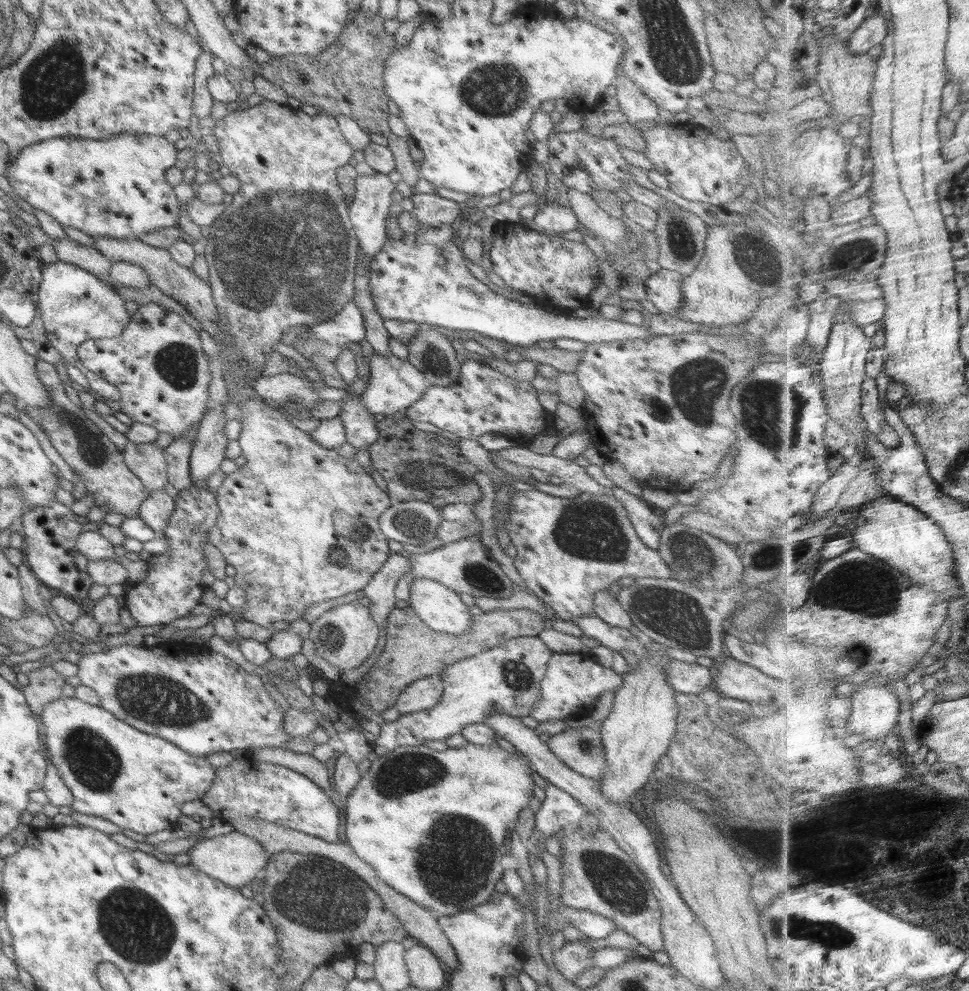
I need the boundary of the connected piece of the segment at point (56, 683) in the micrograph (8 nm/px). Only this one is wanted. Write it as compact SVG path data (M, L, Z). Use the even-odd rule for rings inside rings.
M40 666L25 675L29 683L21 686L20 691L29 710L39 716L45 704L62 696L61 686L63 686L64 678L51 666Z

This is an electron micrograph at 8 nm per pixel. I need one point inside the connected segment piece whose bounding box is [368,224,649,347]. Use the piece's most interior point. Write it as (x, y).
(421, 278)

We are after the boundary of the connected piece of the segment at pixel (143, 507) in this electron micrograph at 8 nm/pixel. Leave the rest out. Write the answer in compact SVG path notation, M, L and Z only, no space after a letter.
M153 491L147 494L147 498L139 505L137 517L154 534L161 534L161 531L167 527L171 512L173 512L173 498L167 496L164 491Z

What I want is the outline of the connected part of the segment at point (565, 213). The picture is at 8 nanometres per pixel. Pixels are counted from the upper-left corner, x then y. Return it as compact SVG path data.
M549 202L538 207L532 221L541 230L540 234L549 236L558 234L560 236L564 232L580 227L574 212L569 207Z

